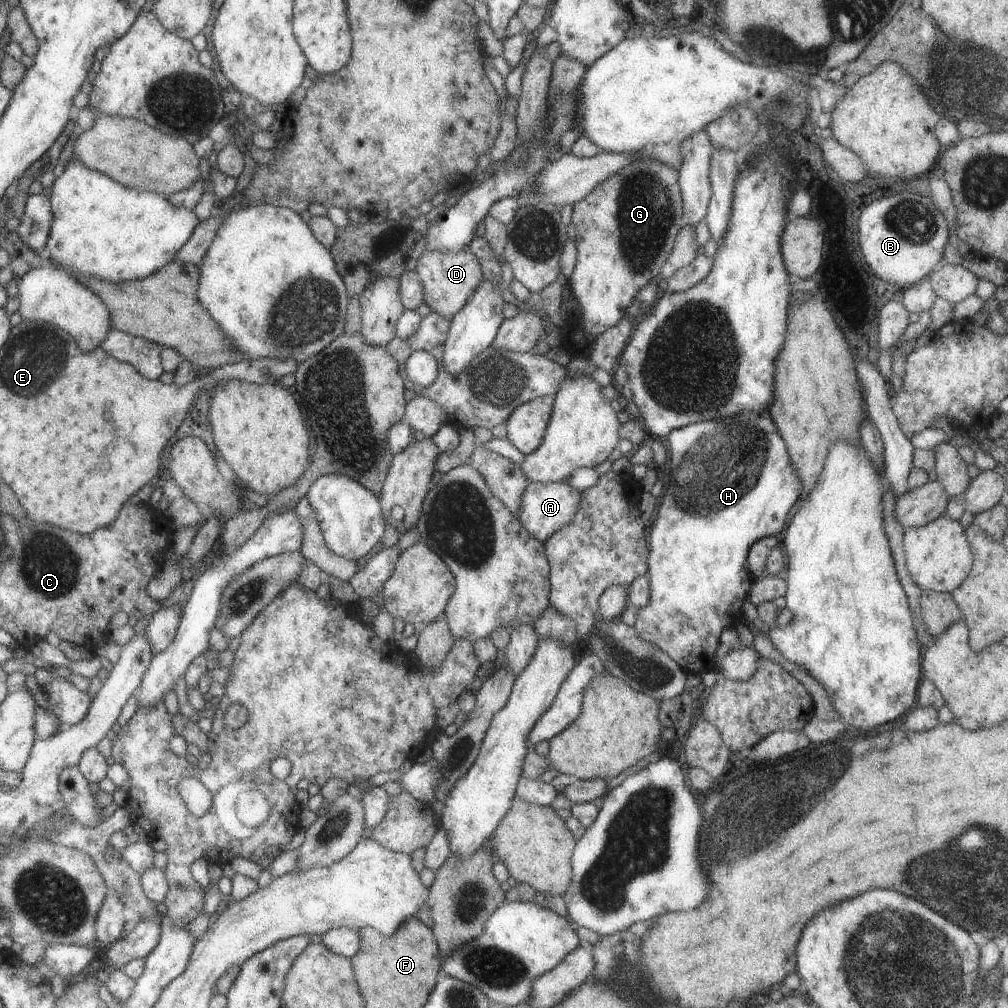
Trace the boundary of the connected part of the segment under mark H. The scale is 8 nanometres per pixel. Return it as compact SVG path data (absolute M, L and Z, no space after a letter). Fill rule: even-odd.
M769 408L764 412L742 412L736 416L730 416L730 428L722 420L706 420L698 423L688 424L678 430L672 431L668 435L668 444L670 444L670 456L666 455L664 464L656 469L656 479L661 480L662 489L666 490L662 504L658 509L656 520L651 524L650 543L648 554L647 575L650 580L650 602L638 610L638 616L634 624L634 630L640 634L640 638L656 644L661 648L678 666L687 673L700 675L702 672L714 671L717 666L715 661L716 648L720 646L720 632L724 628L731 628L740 622L744 617L742 612L742 602L749 598L750 588L754 579L750 572L747 554L750 546L761 538L772 536L782 532L786 526L786 514L790 516L792 506L796 504L800 496L800 480L794 476L794 470L790 468L790 454L786 448L786 442L770 416Z

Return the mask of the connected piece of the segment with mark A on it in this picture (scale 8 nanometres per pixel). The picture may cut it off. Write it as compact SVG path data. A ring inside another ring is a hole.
M528 481L528 486L522 492L520 510L518 510L516 516L520 524L536 540L544 543L550 538L550 534L558 532L560 528L564 528L566 524L570 524L574 520L574 514L578 512L578 506L580 506L580 500L582 500L582 492L576 490L576 488L570 488L566 483L550 482L550 484L542 484L542 482Z

